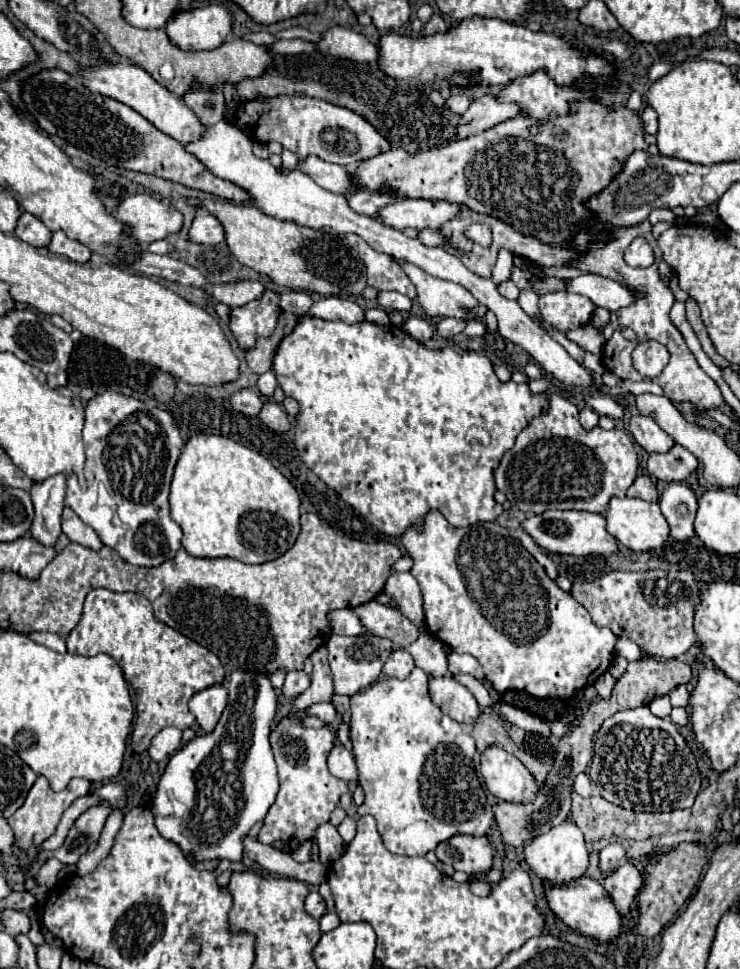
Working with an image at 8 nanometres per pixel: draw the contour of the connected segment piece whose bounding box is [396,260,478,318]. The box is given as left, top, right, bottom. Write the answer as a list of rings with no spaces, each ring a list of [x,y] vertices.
[[[396,260],[396,264],[416,286],[418,302],[428,316],[440,316],[440,318],[446,318],[446,316],[470,318],[472,316],[472,308],[478,304],[478,300],[474,300],[474,296],[464,286],[438,280],[406,260]]]

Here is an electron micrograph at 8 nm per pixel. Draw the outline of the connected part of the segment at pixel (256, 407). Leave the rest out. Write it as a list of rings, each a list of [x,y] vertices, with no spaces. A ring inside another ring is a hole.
[[[248,388],[246,392],[236,392],[230,398],[230,402],[234,404],[234,410],[238,410],[238,412],[250,416],[250,418],[256,418],[260,414],[262,406],[264,406],[264,400],[262,400],[258,388],[254,388],[254,390]]]

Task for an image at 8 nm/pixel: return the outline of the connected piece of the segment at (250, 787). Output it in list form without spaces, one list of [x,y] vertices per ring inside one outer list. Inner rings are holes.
[[[234,672],[228,682],[228,706],[214,732],[196,736],[172,754],[158,782],[152,812],[156,816],[156,828],[166,840],[176,842],[186,854],[192,850],[200,862],[214,858],[242,860],[242,836],[266,816],[278,794],[278,774],[268,740],[274,716],[276,692],[268,676]],[[228,776],[230,792],[226,792]],[[216,804],[218,816],[214,810]]]

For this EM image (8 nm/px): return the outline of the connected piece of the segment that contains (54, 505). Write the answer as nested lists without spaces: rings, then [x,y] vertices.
[[[52,476],[42,484],[34,484],[32,502],[36,508],[34,522],[30,526],[30,536],[42,546],[54,546],[62,534],[62,510],[66,494],[66,478]]]

